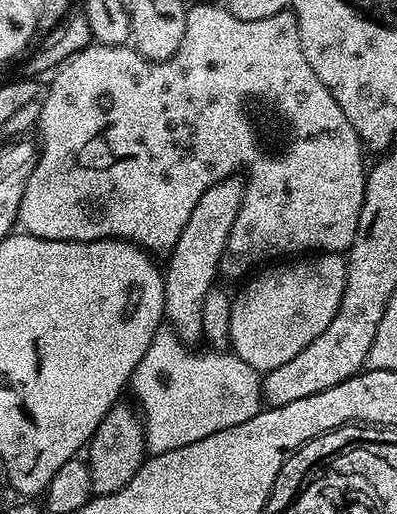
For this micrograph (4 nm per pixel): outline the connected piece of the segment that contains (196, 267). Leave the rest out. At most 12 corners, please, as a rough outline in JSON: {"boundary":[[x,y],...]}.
{"boundary":[[217,182],[193,207],[163,273],[163,316],[203,341],[205,295],[243,202]]}

